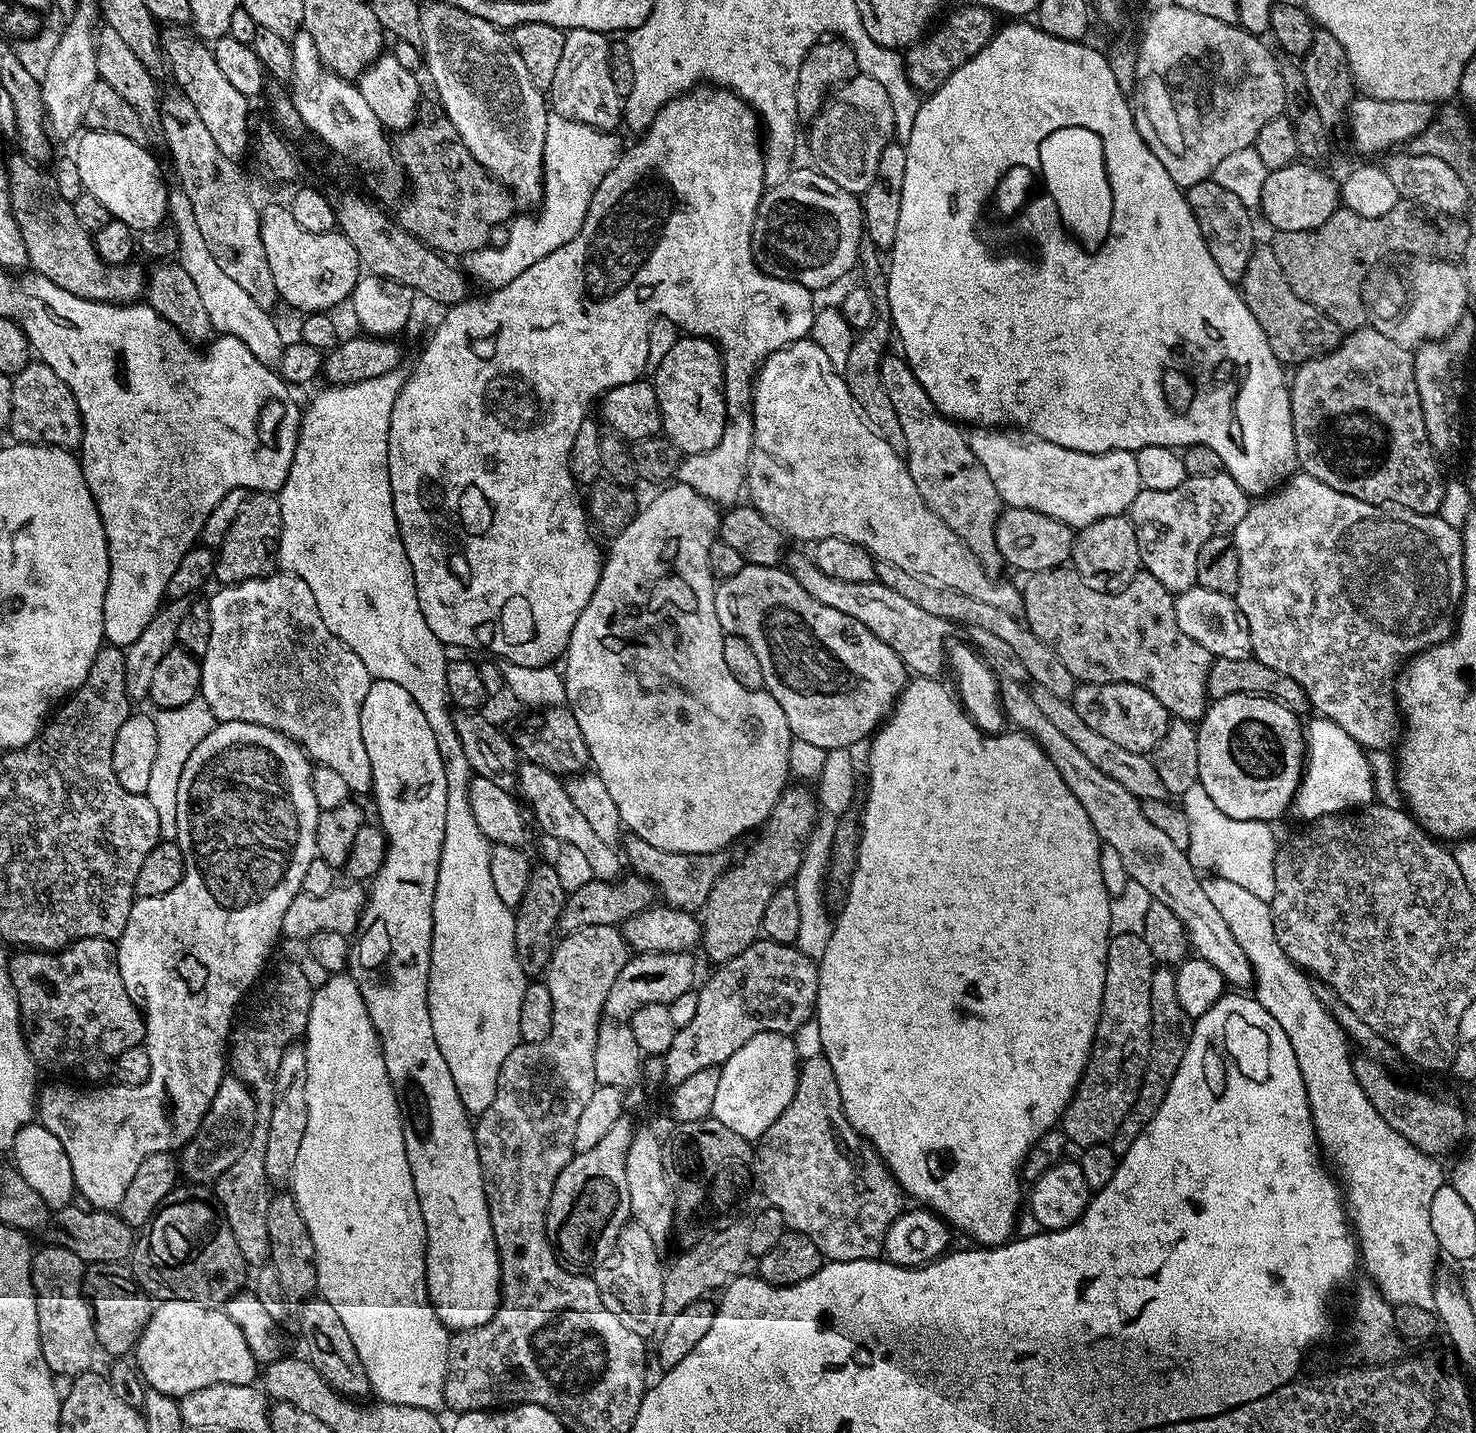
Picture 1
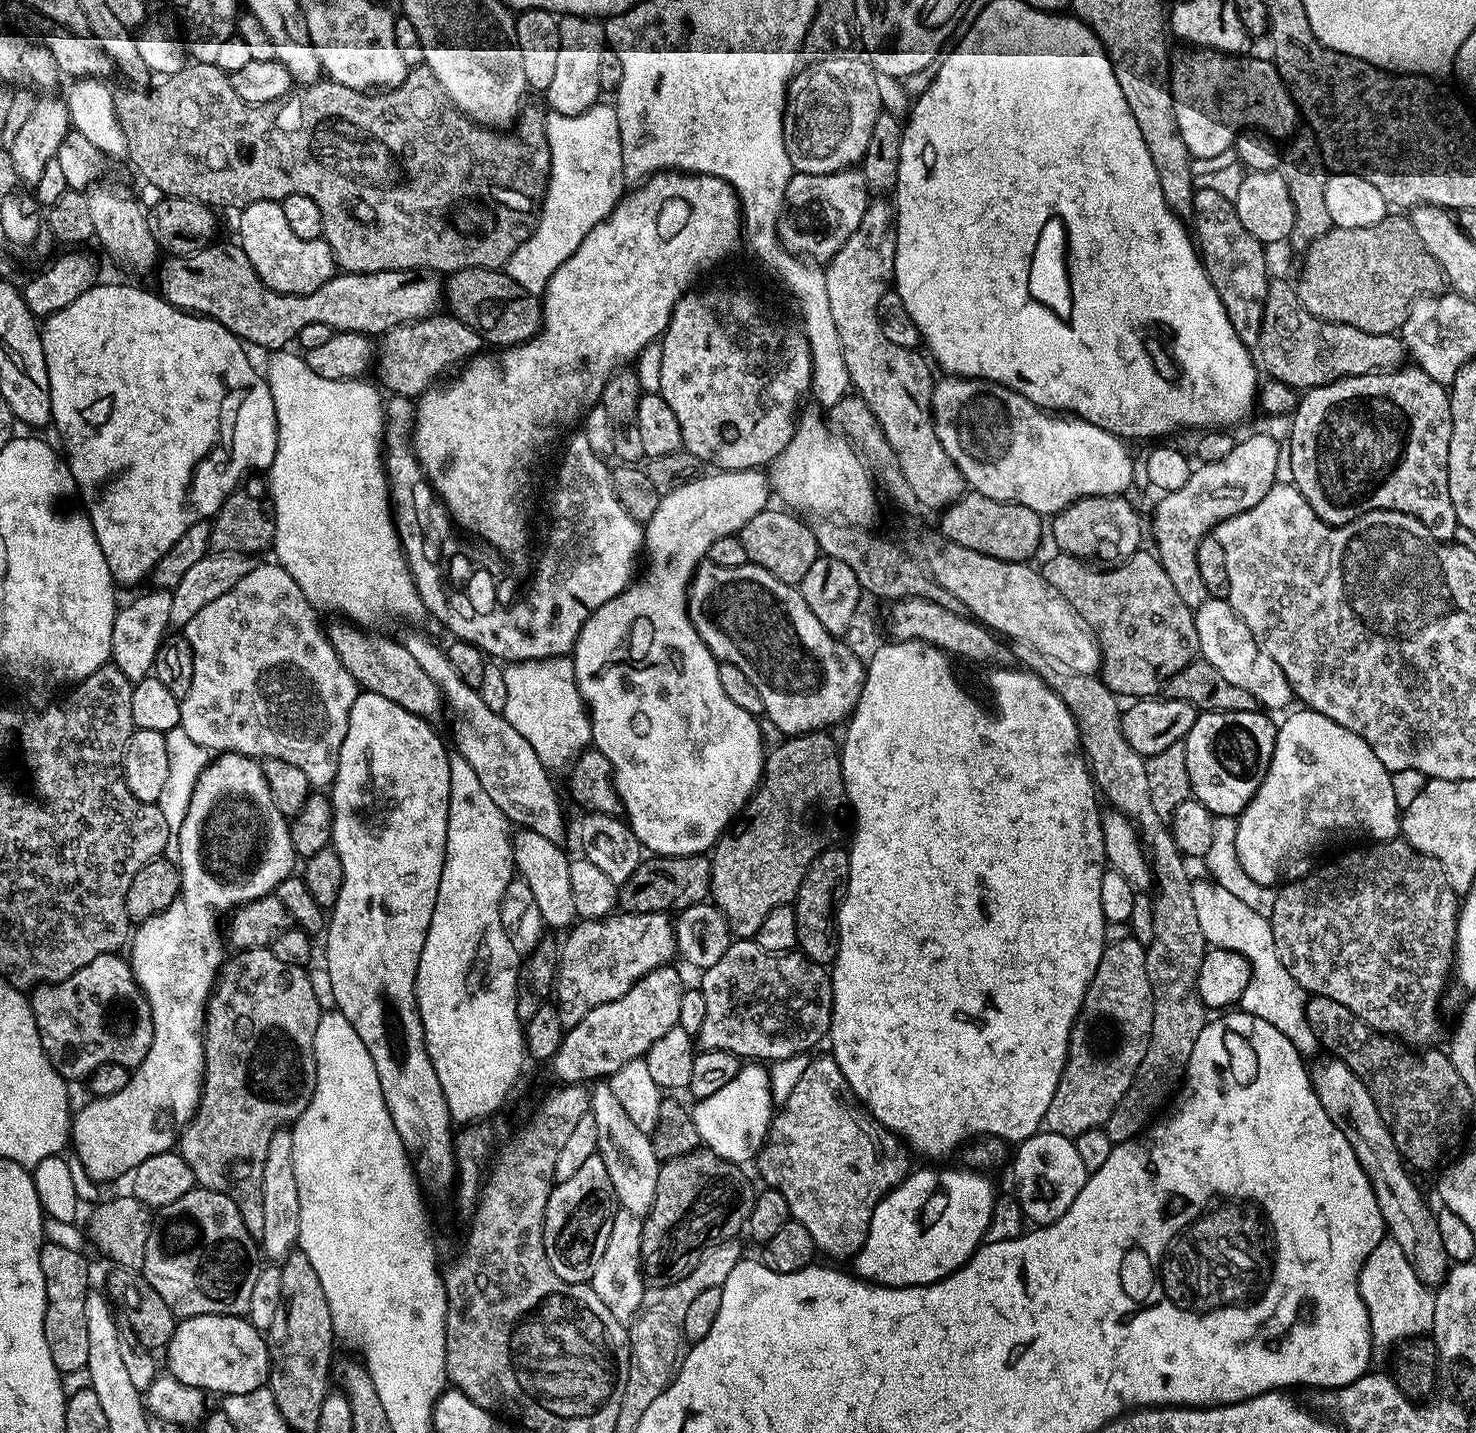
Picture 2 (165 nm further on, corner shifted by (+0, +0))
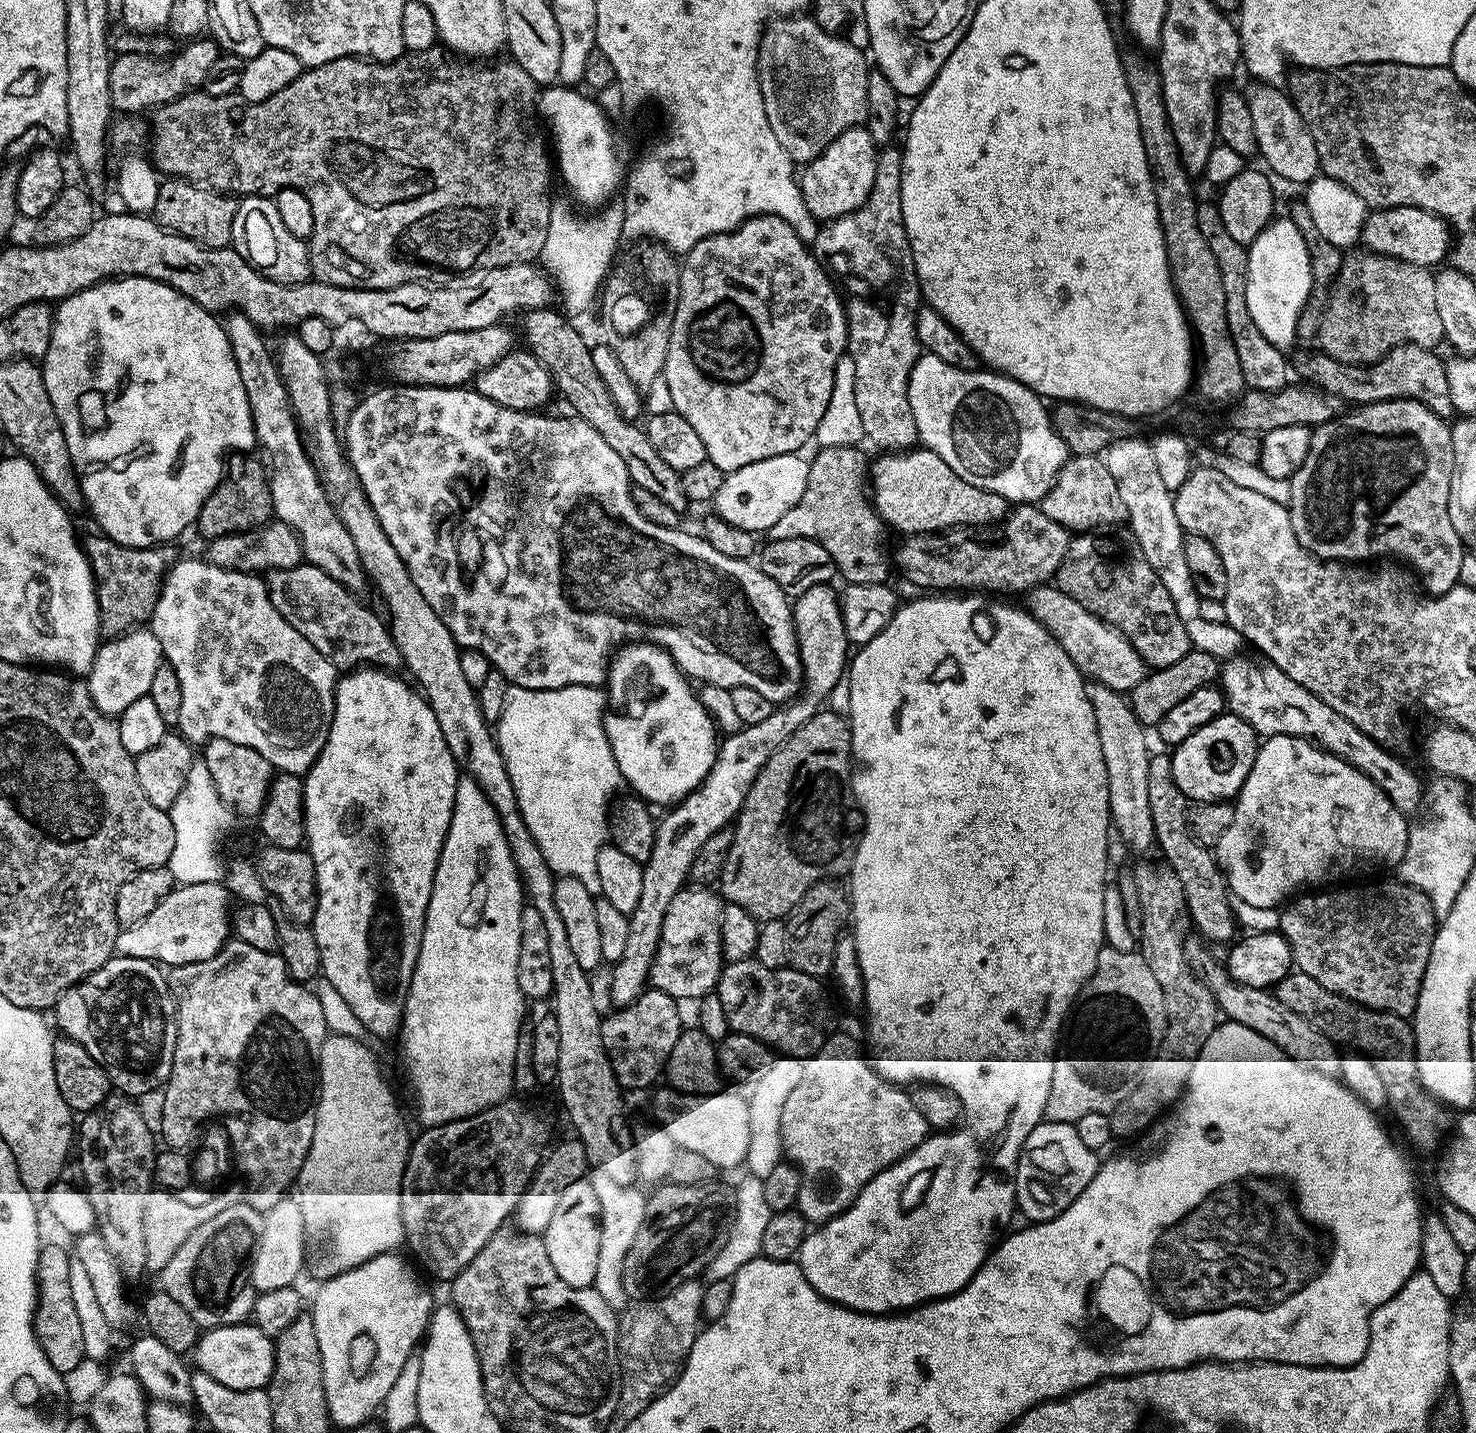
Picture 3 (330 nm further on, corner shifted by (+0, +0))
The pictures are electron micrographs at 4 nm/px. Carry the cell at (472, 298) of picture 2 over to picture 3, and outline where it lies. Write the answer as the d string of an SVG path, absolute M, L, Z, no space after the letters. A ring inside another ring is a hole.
M551 307L530 308L523 313L520 328L524 331L524 340L527 351L546 366L546 370L552 376L555 391L564 395L564 400L569 404L571 411L580 419L590 422L598 434L610 447L622 458L626 465L628 479L633 485L650 490L655 497L662 498L663 502L672 506L679 514L684 514L690 508L690 502L680 485L680 473L675 472L667 462L662 462L658 450L650 443L647 431L639 423L622 418L618 406L614 406L614 400L610 398L610 392L606 390L606 382L598 375L598 369L594 367L592 348L584 341L584 336L567 320L567 315L559 316L552 312Z

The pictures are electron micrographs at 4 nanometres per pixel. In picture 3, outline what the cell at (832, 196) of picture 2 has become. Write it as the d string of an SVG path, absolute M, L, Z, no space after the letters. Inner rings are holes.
M857 126L846 129L818 158L803 165L804 173L799 173L798 183L806 210L818 222L836 220L839 216L850 214L864 204L874 186L878 145L870 138L867 127Z

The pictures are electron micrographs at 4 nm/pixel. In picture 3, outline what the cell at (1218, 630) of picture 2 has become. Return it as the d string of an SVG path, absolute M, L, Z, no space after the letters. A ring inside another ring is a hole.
M1241 658L1229 659L1227 663L1223 665L1218 680L1222 685L1222 691L1226 697L1227 711L1231 713L1231 715L1242 718L1242 722L1249 724L1249 726L1255 730L1257 737L1305 737L1311 740L1312 743L1318 744L1321 748L1326 749L1330 754L1334 754L1346 762L1350 762L1350 766L1362 770L1362 774L1366 774L1366 778L1373 780L1374 783L1387 794L1390 798L1390 802L1394 802L1394 806L1399 812L1411 814L1411 812L1419 806L1420 780L1394 753L1392 753L1395 751L1389 750L1383 744L1379 744L1374 738L1362 734L1362 730L1358 730L1358 726L1354 726L1354 722L1342 718L1342 714L1338 714L1338 710L1330 710L1330 706L1326 706L1326 702L1322 702L1322 698L1310 694L1310 690L1306 690L1306 686L1298 686L1298 682L1294 682L1294 678L1290 678L1286 675L1278 665L1271 662L1264 662L1264 665L1260 665L1255 664L1252 660L1240 659Z

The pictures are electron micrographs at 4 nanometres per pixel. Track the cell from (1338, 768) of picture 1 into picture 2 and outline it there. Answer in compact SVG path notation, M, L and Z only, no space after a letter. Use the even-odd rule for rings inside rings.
M1311 710L1300 711L1304 712L1289 711L1287 713L1289 716L1284 721L1279 721L1276 729L1276 741L1274 742L1274 758L1270 758L1270 770L1266 770L1266 778L1262 782L1262 786L1258 786L1254 798L1244 807L1243 812L1236 820L1238 862L1242 862L1242 870L1246 870L1246 874L1250 874L1250 878L1254 878L1254 882L1259 884L1280 886L1289 880L1302 879L1314 867L1312 855L1323 844L1328 844L1331 840L1340 840L1343 836L1365 836L1365 841L1379 842L1381 840L1395 840L1401 835L1402 811L1394 800L1392 773L1386 770L1386 766L1382 766L1382 762L1378 762L1378 754L1374 754L1374 750L1370 750L1370 746L1366 746L1366 742L1362 738L1358 738L1358 734L1354 734L1354 730L1346 730L1346 726L1338 726L1338 722L1326 718L1326 714L1318 714Z

